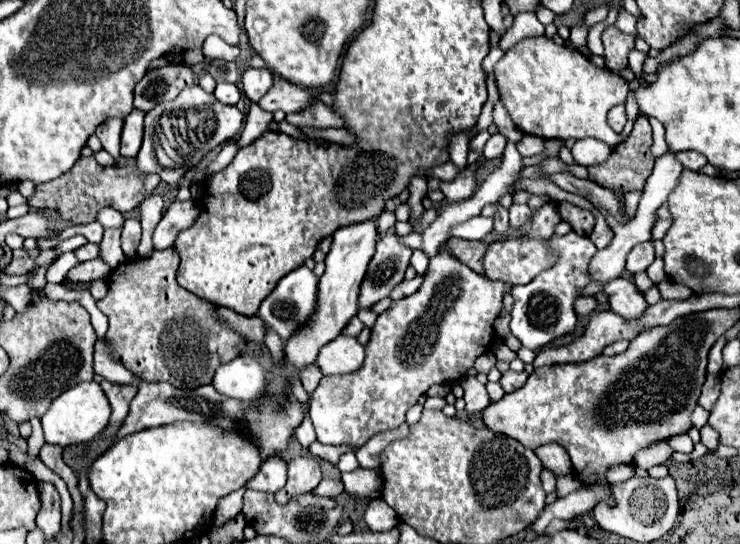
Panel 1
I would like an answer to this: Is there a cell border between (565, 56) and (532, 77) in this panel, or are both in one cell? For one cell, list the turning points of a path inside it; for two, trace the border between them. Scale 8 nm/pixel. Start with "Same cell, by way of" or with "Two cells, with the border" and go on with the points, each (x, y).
Same cell, by way of (553, 77)

